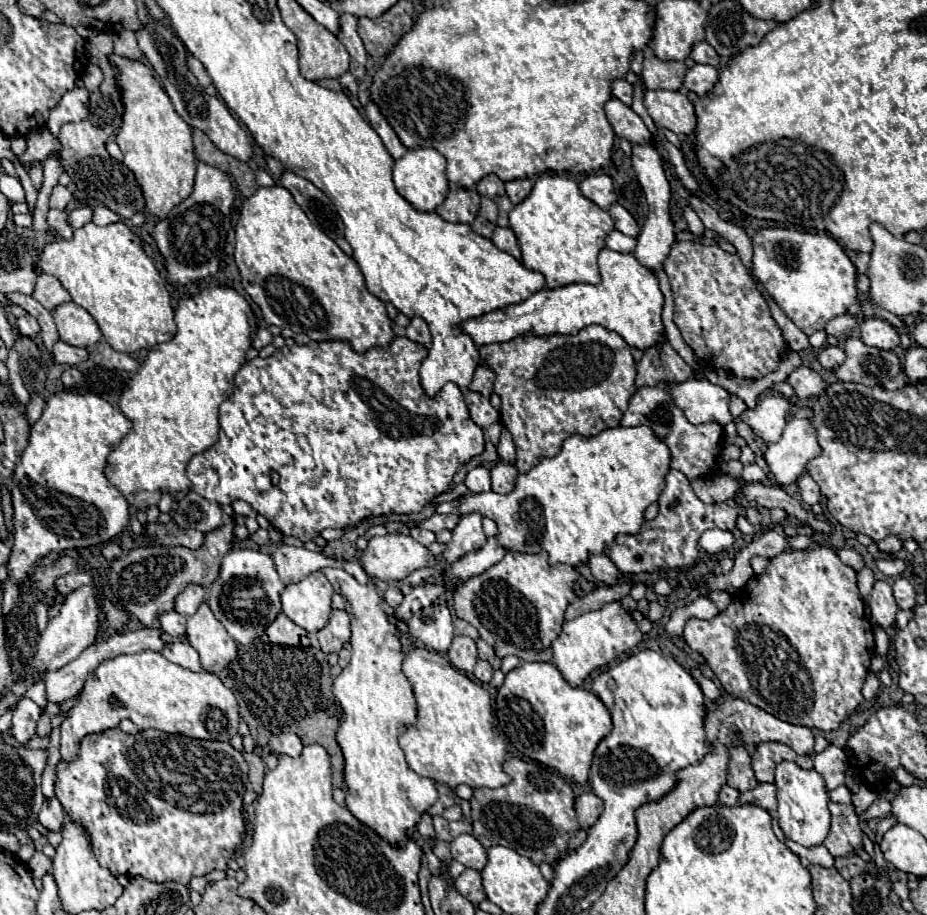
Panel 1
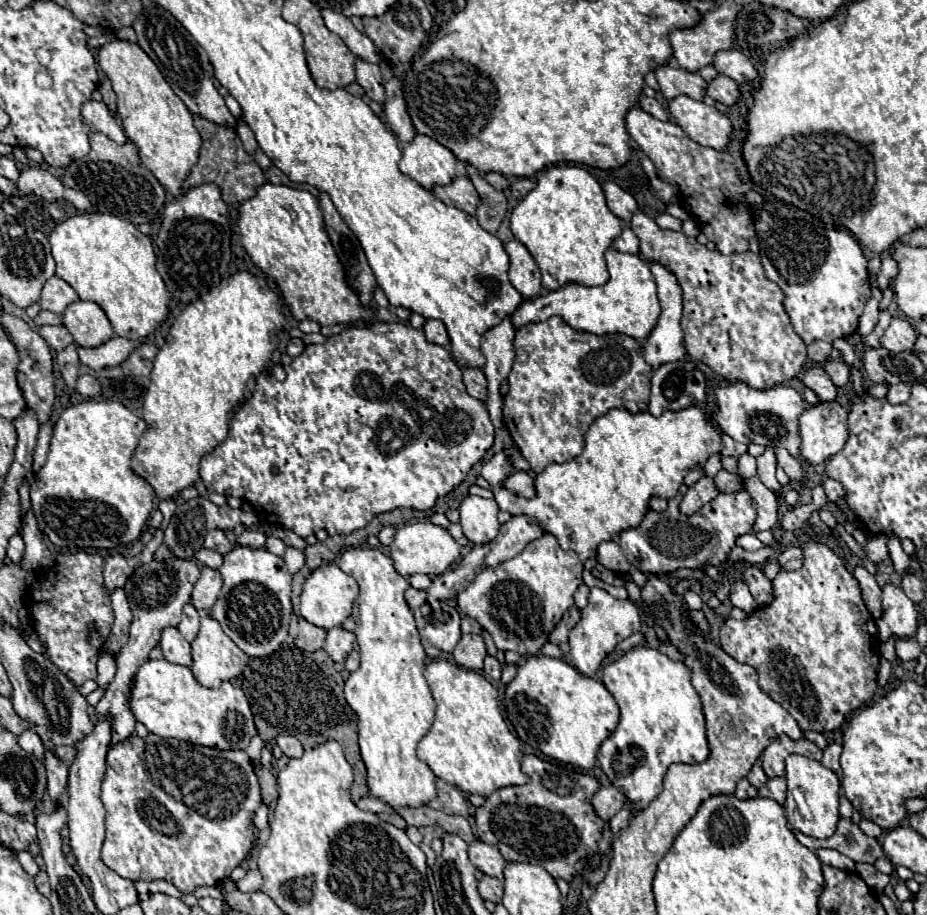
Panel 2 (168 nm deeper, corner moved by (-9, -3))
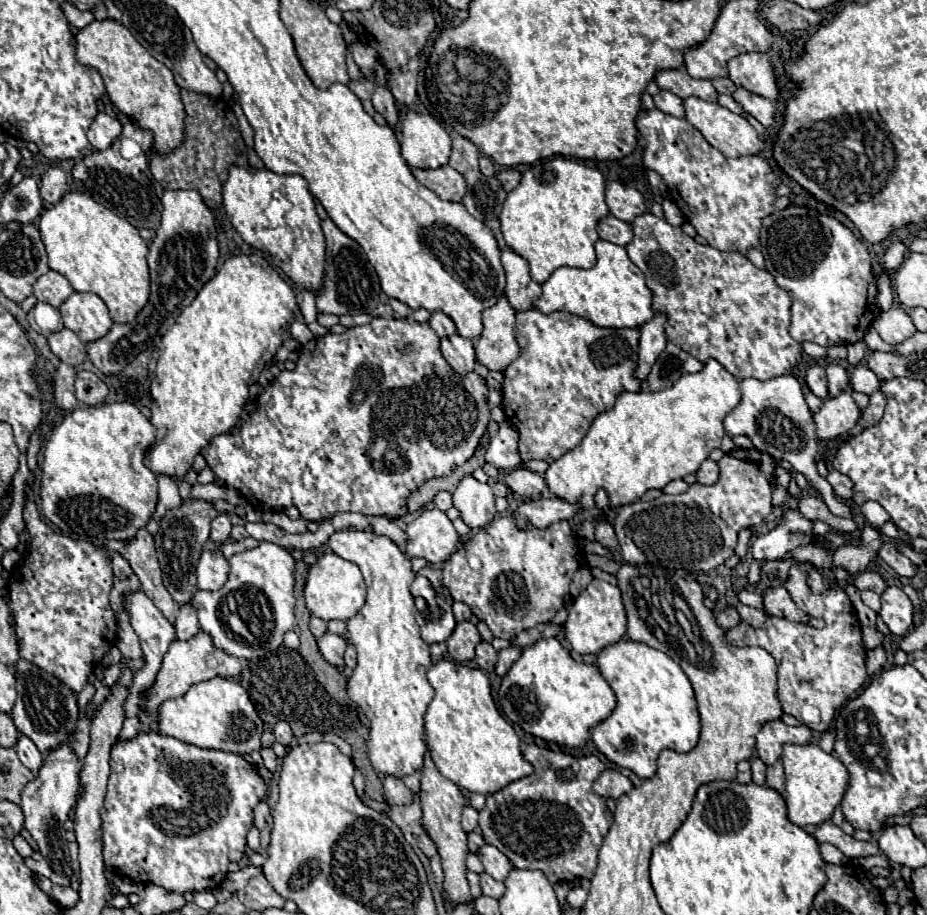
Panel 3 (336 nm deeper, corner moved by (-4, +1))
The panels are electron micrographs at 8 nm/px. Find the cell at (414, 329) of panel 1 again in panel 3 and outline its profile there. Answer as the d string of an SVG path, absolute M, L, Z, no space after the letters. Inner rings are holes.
M433 312L431 318L429 318L429 326L437 332L439 338L443 338L443 336L451 336L451 334L457 332L453 320L451 320L447 314L443 314L443 312Z

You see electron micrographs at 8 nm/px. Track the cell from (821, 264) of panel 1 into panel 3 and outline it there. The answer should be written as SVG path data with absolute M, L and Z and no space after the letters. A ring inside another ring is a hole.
M787 206L785 210L777 210L763 220L759 250L765 256L767 272L773 274L779 288L789 292L793 300L791 336L797 342L809 340L819 346L853 344L863 340L873 320L881 314L877 306L877 284L867 246L837 218L819 214L817 210L805 206Z

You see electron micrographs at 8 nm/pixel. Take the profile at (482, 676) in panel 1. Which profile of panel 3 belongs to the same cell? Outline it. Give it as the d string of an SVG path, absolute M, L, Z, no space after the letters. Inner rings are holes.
M481 640L479 646L477 646L477 652L475 652L475 662L477 662L479 668L493 672L495 664L497 664L497 650L489 642Z

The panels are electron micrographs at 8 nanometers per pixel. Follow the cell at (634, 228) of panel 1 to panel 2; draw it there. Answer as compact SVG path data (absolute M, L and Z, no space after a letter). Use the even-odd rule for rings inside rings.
M634 212L632 232L640 240L640 254L670 268L682 286L682 332L692 360L704 362L728 382L744 382L756 390L796 378L806 362L806 344L796 336L782 306L784 292L764 276L760 256L746 250L722 254L708 250L684 232L662 230L644 212Z

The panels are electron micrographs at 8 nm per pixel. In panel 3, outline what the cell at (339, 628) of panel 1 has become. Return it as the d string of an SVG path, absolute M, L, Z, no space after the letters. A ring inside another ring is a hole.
M327 632L317 640L317 646L331 666L343 666L343 652L347 648L347 642L341 636Z

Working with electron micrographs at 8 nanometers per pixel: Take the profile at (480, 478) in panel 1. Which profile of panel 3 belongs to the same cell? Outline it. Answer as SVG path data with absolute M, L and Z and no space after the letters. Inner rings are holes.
M501 422L499 424L499 434L491 438L491 444L487 448L485 460L495 464L499 470L513 470L521 466L521 456L517 450L519 434L515 428L511 428L511 422Z

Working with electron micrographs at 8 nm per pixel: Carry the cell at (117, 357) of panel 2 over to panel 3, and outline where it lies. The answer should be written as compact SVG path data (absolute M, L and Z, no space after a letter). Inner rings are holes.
M165 190L163 192L163 214L157 236L149 244L149 274L151 274L151 296L139 316L127 324L113 324L107 336L87 346L87 356L95 368L103 374L119 374L139 352L159 346L163 334L175 324L179 312L193 302L199 288L211 276L215 276L219 248L217 230L211 210L195 190Z

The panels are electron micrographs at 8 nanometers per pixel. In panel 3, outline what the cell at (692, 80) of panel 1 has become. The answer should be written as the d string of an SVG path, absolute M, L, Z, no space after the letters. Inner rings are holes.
M737 88L735 90L735 100L739 100L743 104L743 108L755 116L763 126L771 128L775 124L775 104L769 102L767 98L761 98L753 92L747 92L745 88Z

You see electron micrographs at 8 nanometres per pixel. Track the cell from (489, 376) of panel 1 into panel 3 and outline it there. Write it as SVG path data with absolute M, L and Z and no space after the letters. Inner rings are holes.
M501 296L495 306L483 312L483 332L475 342L475 352L481 364L489 370L505 370L515 356L519 356L519 344L515 340L515 312L507 298Z

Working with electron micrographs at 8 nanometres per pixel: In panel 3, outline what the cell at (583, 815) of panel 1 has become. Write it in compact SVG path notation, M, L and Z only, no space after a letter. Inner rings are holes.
M607 768L593 784L593 790L599 794L599 796L605 796L605 798L619 798L623 796L625 792L629 792L633 788L631 780L627 776L623 776L619 770L611 770Z

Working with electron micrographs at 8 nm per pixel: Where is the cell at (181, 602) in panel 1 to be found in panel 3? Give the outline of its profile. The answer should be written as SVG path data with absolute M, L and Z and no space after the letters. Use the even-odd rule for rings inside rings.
M207 548L197 564L197 588L219 590L229 576L229 562L219 548Z

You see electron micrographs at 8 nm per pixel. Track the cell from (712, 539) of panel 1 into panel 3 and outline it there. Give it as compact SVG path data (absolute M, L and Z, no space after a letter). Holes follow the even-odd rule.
M789 508L783 512L775 528L753 542L751 556L755 560L789 558L795 548L811 542L817 542L813 534L813 520L807 520L797 508Z

